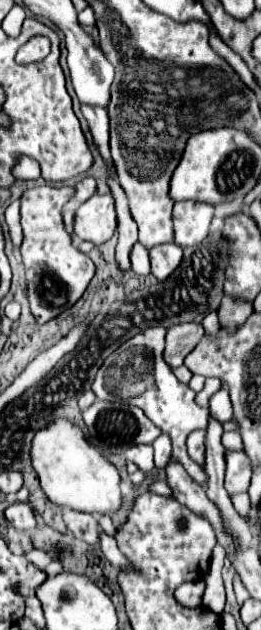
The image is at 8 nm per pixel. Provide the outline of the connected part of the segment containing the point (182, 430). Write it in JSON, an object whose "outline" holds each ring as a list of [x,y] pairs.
{"outline":[[[149,327],[141,335],[135,335],[129,341],[125,341],[99,367],[99,373],[97,373],[95,381],[93,381],[93,391],[95,391],[95,395],[99,399],[121,401],[121,403],[131,403],[131,405],[141,407],[143,413],[165,435],[171,437],[171,443],[173,443],[171,459],[175,459],[177,463],[183,463],[183,467],[191,475],[191,479],[199,481],[203,485],[205,483],[205,473],[195,461],[189,459],[185,441],[197,429],[207,431],[209,409],[207,407],[199,407],[195,403],[195,391],[189,385],[181,383],[173,375],[173,369],[165,363],[165,359],[163,359],[165,333],[167,333],[165,327]]]}

